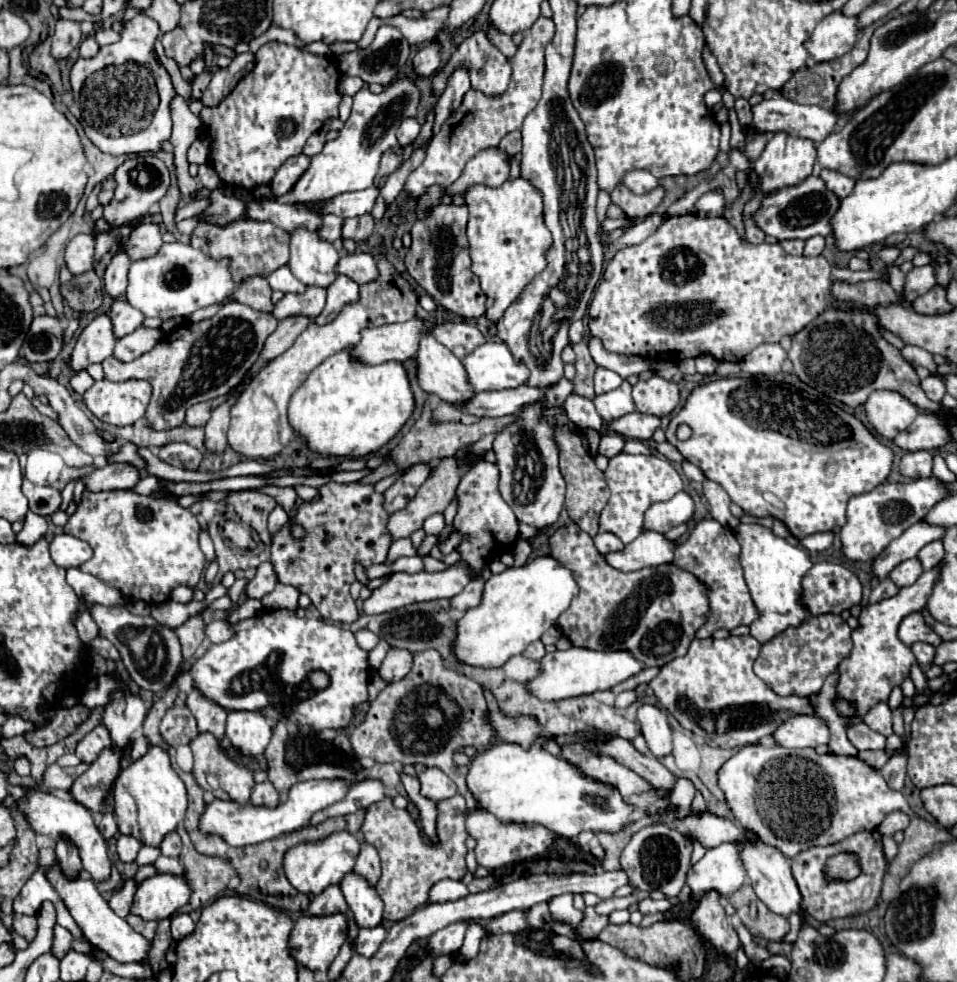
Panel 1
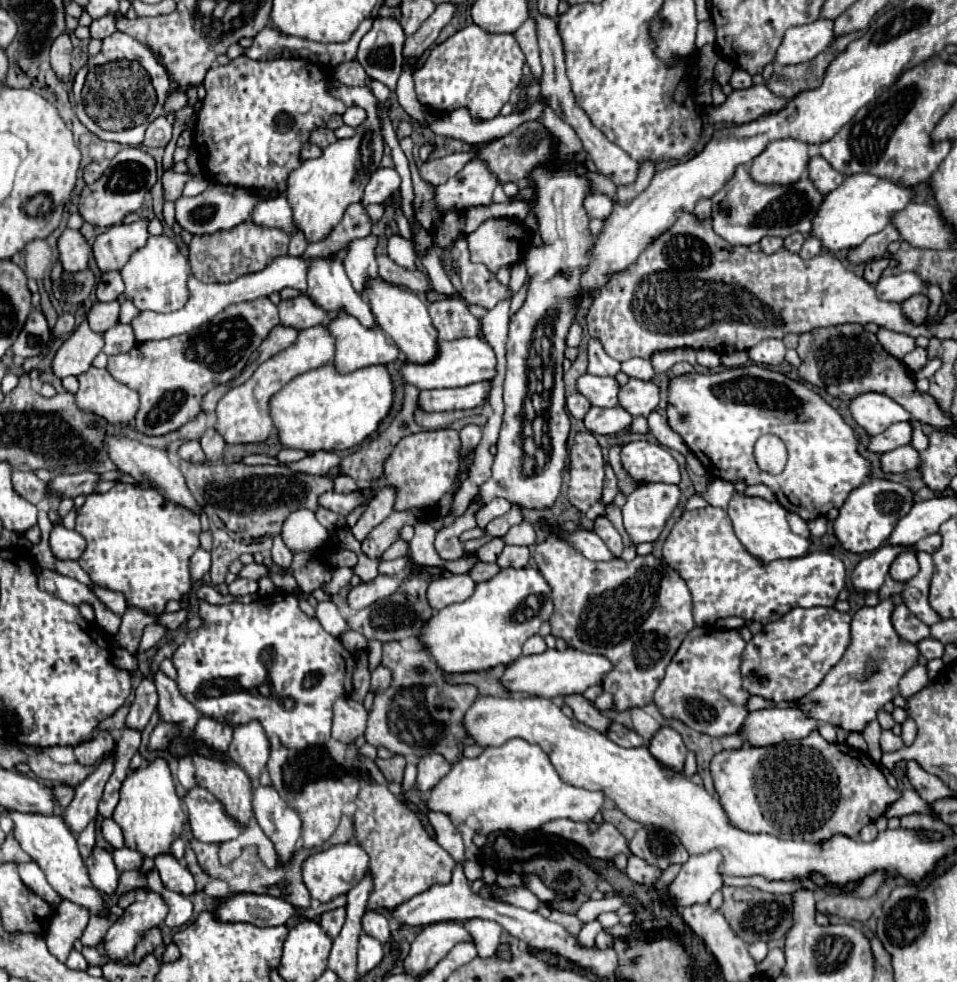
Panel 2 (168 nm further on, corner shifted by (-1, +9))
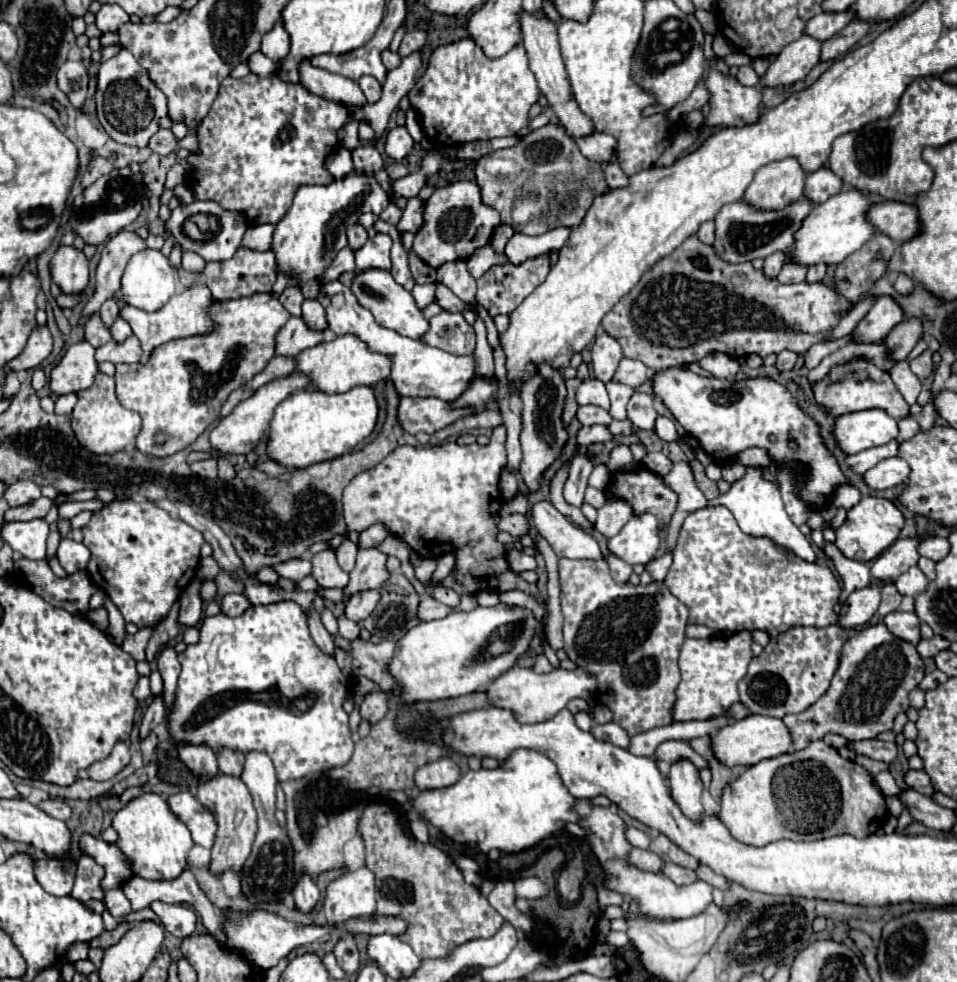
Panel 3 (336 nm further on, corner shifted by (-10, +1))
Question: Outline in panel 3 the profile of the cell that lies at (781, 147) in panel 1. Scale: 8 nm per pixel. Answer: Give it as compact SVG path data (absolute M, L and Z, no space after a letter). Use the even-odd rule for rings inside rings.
M796 158L778 160L756 172L744 198L754 206L762 206L762 210L782 210L786 202L804 196L804 178L806 172Z

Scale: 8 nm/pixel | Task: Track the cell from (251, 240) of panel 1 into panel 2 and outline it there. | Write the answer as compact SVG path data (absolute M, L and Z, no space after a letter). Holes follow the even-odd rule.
M243 222L231 230L195 236L189 244L189 264L193 276L201 282L233 282L245 274L261 272L273 258L285 256L289 246L289 234L277 228L257 226L253 222Z

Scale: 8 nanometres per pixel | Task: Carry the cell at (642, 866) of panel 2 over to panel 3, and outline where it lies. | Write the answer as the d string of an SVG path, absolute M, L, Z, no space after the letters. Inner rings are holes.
M664 864L660 874L670 878L674 884L690 884L690 882L696 880L692 870L686 870L686 868L680 868L680 866L674 866L674 864Z

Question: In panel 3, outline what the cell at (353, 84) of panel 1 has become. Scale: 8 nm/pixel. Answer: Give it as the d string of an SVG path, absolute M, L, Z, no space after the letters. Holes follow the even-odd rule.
M362 76L362 78L358 80L358 84L360 84L360 88L362 88L362 92L366 94L366 98L368 98L370 104L378 102L378 98L380 98L380 90L382 90L382 88L378 86L378 80L376 80L376 78Z

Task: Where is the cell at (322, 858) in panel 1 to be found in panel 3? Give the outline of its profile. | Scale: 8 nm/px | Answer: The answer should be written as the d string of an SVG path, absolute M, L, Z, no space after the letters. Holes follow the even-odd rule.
M366 866L358 870L348 870L326 886L326 896L322 910L328 922L344 922L348 918L364 916L376 912L376 888L374 872Z

